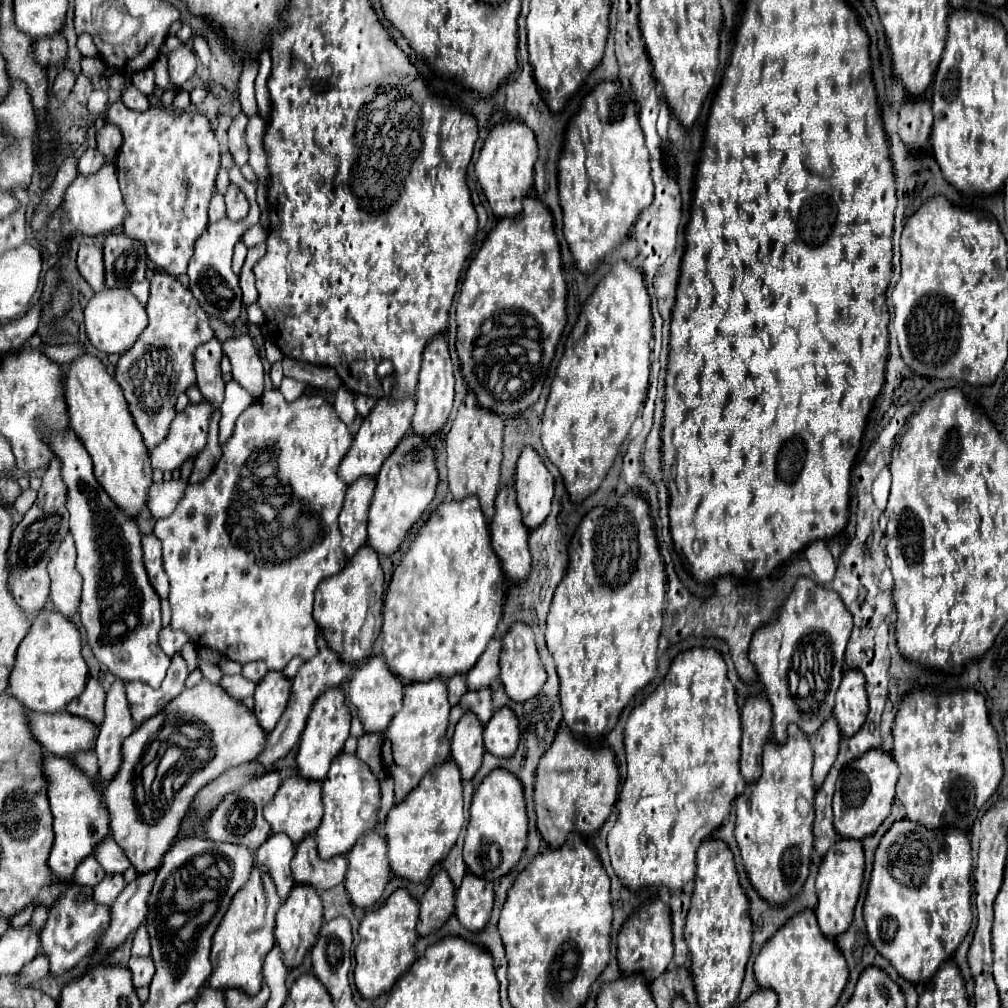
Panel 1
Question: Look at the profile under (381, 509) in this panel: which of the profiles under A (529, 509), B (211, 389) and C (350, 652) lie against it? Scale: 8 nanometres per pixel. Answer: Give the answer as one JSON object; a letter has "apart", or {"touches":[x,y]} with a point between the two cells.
{"A":"apart","B":"apart","C":{"touches":[373,549]}}

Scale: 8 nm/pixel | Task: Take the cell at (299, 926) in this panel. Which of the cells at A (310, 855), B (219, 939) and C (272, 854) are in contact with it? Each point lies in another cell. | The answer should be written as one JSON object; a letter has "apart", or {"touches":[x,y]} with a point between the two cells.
{"A":{"touches":[307,885]},"B":{"touches":[274,920]},"C":{"touches":[289,895]}}

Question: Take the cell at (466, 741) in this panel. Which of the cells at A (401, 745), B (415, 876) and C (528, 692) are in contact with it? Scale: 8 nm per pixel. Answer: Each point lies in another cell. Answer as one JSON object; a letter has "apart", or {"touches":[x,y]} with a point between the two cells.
{"A":{"touches":[450,749]},"B":{"touches":[456,768]},"C":"apart"}

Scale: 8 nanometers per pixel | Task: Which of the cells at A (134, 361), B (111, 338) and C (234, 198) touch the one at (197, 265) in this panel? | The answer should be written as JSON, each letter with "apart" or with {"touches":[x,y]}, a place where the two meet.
{"A":{"touches":[198,302]},"B":"apart","C":{"touches":[247,200]}}

